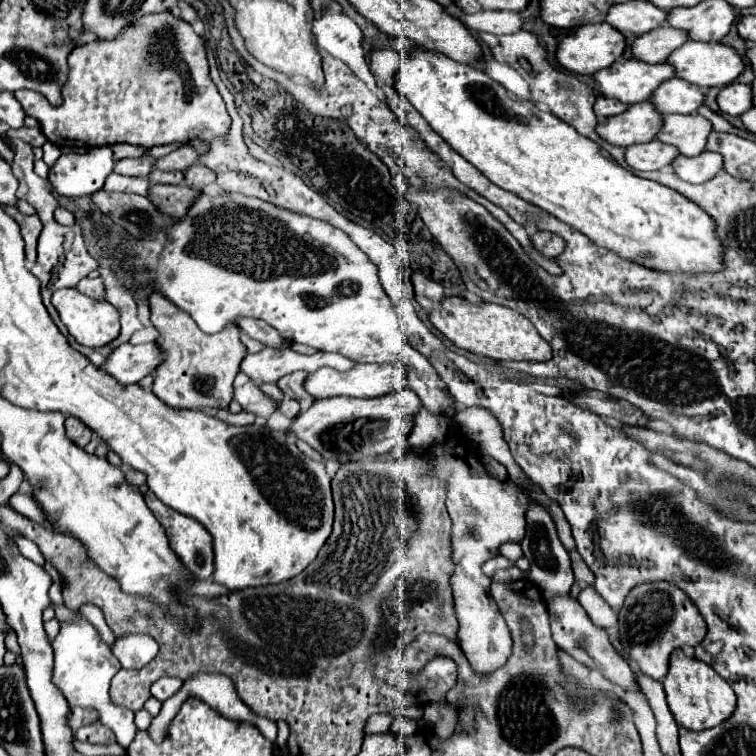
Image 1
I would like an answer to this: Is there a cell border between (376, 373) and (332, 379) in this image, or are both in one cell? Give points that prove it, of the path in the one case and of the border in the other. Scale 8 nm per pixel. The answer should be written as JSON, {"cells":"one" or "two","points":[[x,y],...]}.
{"cells":"one","points":[[354,387]]}

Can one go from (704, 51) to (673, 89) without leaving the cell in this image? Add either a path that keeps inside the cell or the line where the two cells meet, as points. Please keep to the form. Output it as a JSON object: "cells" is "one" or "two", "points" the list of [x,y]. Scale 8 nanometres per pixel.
{"cells":"two","points":[[676,77],[684,79],[689,83],[696,84],[696,86],[699,86],[700,88],[706,90]]}

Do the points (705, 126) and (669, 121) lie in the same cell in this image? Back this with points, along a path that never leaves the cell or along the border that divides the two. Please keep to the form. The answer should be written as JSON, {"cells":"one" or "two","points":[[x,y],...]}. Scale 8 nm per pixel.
{"cells":"one","points":[[687,121]]}

